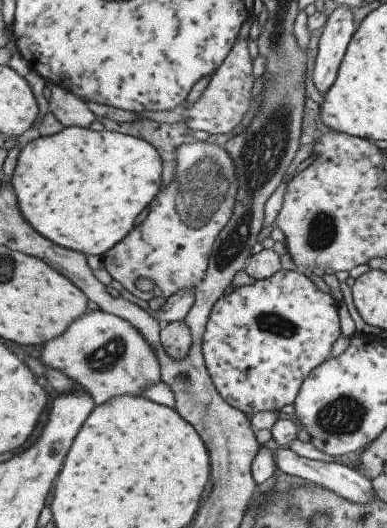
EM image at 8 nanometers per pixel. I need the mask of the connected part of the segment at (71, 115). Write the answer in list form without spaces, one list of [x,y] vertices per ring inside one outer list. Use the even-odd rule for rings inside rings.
[[[50,82],[45,86],[50,90],[49,113],[63,128],[87,128],[95,120],[95,115],[81,99]]]

